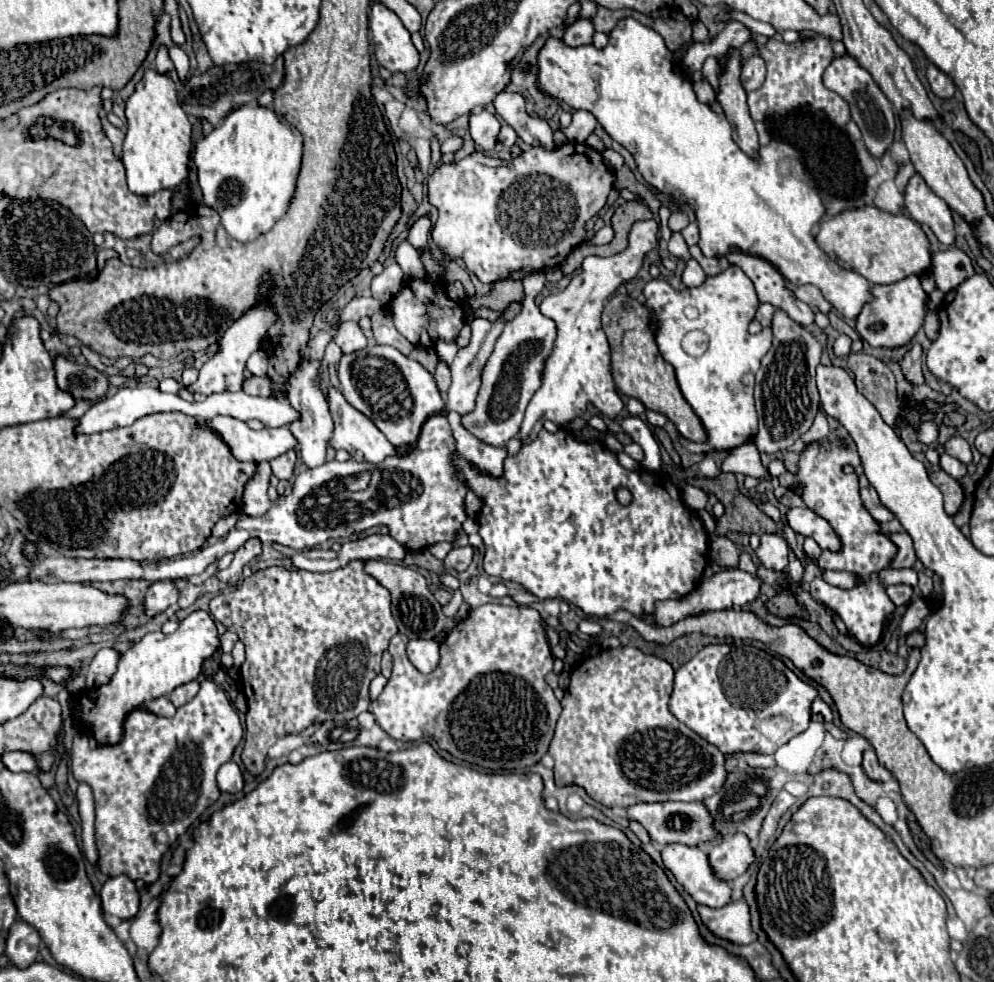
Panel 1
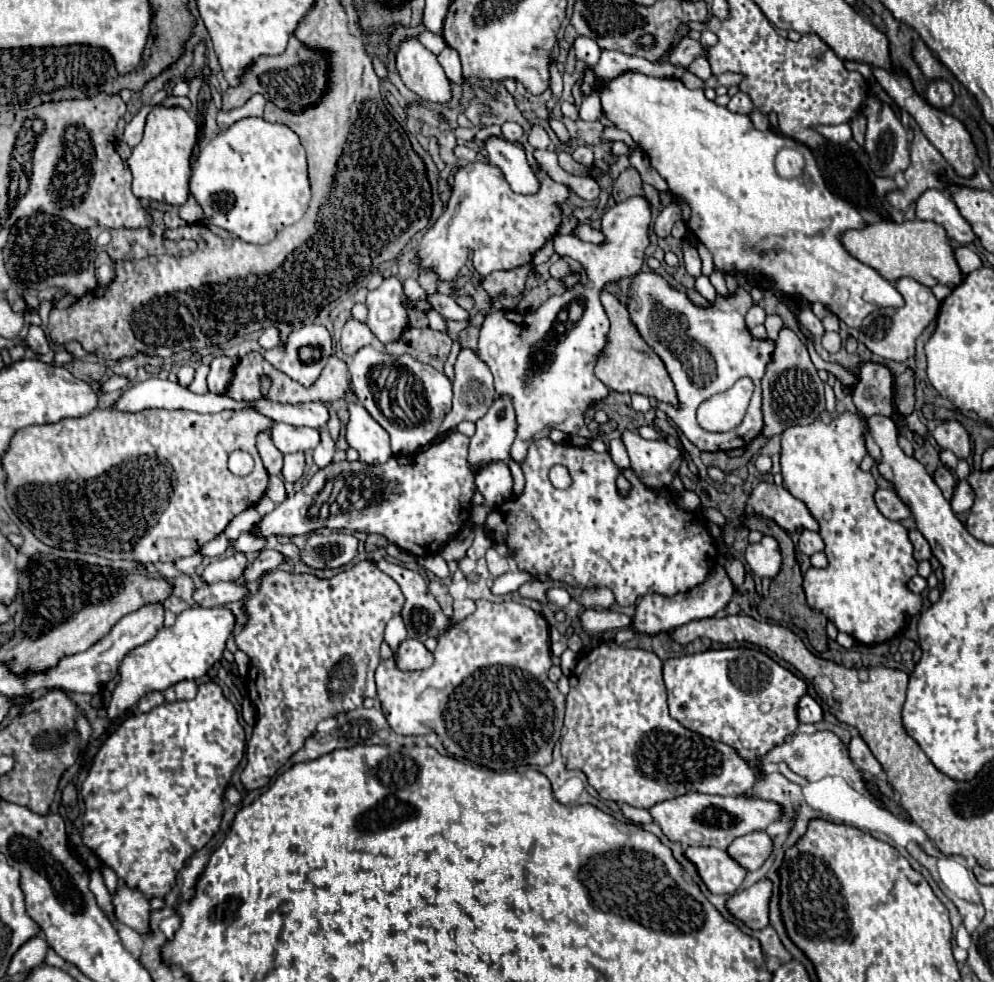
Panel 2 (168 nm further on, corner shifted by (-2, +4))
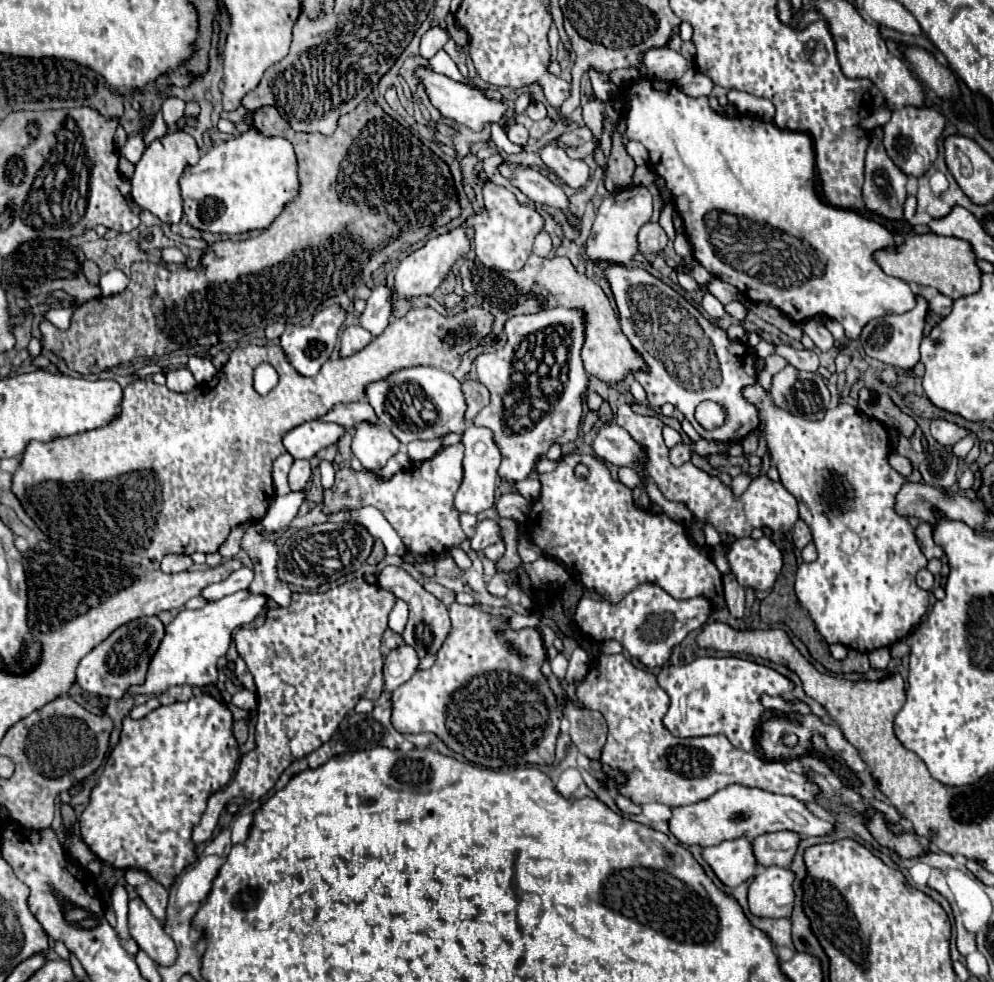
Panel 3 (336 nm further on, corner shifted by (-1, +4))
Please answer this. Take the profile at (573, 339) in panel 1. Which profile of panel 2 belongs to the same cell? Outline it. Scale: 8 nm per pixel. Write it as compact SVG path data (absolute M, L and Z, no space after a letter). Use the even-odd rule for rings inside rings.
M631 196L605 210L601 218L601 232L605 236L603 242L591 244L575 236L557 236L553 240L555 252L559 256L569 256L581 264L581 282L571 290L563 292L561 296L551 296L537 310L531 312L501 310L485 318L479 332L479 358L489 366L495 378L497 396L509 396L513 402L517 420L517 440L511 446L511 458L517 464L525 460L529 442L533 442L535 436L545 434L551 428L557 428L567 436L577 434L585 424L583 422L585 410L597 400L603 400L607 396L609 392L607 386L593 374L593 366L597 362L599 352L605 348L607 342L605 336L609 330L609 320L601 306L599 292L607 282L635 276L641 270L645 248L649 246L649 226L651 226L651 202L643 196Z

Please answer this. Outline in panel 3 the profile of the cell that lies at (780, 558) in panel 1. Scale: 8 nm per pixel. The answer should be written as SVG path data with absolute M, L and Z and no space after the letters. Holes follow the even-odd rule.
M766 536L760 540L740 538L728 548L728 562L742 586L768 590L782 570L782 552Z

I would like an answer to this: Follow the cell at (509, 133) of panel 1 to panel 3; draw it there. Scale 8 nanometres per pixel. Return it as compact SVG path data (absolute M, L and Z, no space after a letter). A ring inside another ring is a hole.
M512 124L512 126L508 128L508 138L510 138L510 142L524 146L526 140L528 140L528 132L526 132L524 126L520 126L520 124Z

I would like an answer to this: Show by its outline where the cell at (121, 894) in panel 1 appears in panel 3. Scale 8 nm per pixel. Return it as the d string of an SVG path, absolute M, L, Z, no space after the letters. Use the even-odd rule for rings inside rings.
M132 898L128 904L128 930L140 950L144 950L154 962L170 966L176 960L174 940L164 932L162 924L152 916L144 900Z

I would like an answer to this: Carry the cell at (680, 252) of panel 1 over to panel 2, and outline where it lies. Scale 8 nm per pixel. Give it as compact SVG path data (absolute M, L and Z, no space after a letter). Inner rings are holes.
M683 244L683 256L685 256L685 268L687 268L687 272L693 278L701 276L701 258L699 258L697 250L691 248L691 246L687 246L687 244Z

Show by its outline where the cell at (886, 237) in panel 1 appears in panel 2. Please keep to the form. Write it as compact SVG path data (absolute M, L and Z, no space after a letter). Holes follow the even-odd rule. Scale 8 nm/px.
M879 222L869 224L865 230L849 230L843 234L845 248L863 264L875 268L885 280L897 282L899 278L913 278L923 286L933 288L935 284L945 284L955 288L963 282L963 272L953 256L953 246L947 232L935 222Z

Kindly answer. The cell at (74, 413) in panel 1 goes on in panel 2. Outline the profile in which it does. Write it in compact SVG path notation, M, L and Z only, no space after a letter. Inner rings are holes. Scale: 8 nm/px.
M111 376L107 382L103 382L103 392L111 392L111 390L121 390L129 384L131 380L127 376Z

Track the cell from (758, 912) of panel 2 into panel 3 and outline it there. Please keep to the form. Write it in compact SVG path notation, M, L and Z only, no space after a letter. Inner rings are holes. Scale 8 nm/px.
M762 868L748 888L748 908L756 918L786 918L790 916L794 892L794 874L788 868Z

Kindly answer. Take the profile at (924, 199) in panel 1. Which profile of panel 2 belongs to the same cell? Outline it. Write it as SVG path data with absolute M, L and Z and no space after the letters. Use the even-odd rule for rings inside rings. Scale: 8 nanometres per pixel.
M927 190L915 204L917 218L919 220L931 220L935 224L941 224L949 238L959 242L961 246L967 246L977 240L971 224L961 216L959 208L955 206L953 198L941 190Z

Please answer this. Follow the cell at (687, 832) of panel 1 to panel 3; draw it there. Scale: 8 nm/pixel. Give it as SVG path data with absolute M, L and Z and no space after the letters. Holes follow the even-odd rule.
M738 784L718 790L706 800L672 808L672 818L668 820L668 824L670 824L670 832L682 844L698 844L702 848L720 844L724 840L736 840L742 836L752 840L760 834L778 832L778 830L792 830L800 836L824 836L830 834L834 828L830 822L812 816L808 808L794 796L770 794L758 788L744 788Z

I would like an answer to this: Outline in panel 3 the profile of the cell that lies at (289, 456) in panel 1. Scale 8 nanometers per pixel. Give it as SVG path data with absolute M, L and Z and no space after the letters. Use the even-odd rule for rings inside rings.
M294 460L292 468L290 468L290 474L288 474L290 490L302 490L308 484L310 476L312 476L310 462L308 460Z

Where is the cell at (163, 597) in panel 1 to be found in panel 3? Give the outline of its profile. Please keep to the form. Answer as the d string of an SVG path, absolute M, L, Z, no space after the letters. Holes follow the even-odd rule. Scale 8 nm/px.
M156 616L136 618L122 624L102 644L98 644L90 654L80 660L80 666L76 670L76 684L96 696L122 698L130 686L142 684L142 680L146 678L150 656L154 654L154 648L158 648L158 640L162 640L162 636L164 626Z

